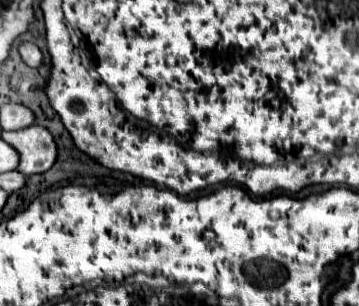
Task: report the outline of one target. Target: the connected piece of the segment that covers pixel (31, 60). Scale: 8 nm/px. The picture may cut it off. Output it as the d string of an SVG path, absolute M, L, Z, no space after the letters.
M21 42L21 44L17 46L17 50L19 50L19 54L21 54L21 58L23 58L23 62L25 62L27 66L31 66L31 68L39 68L39 66L41 66L43 56L41 56L39 48L37 48L33 42Z

